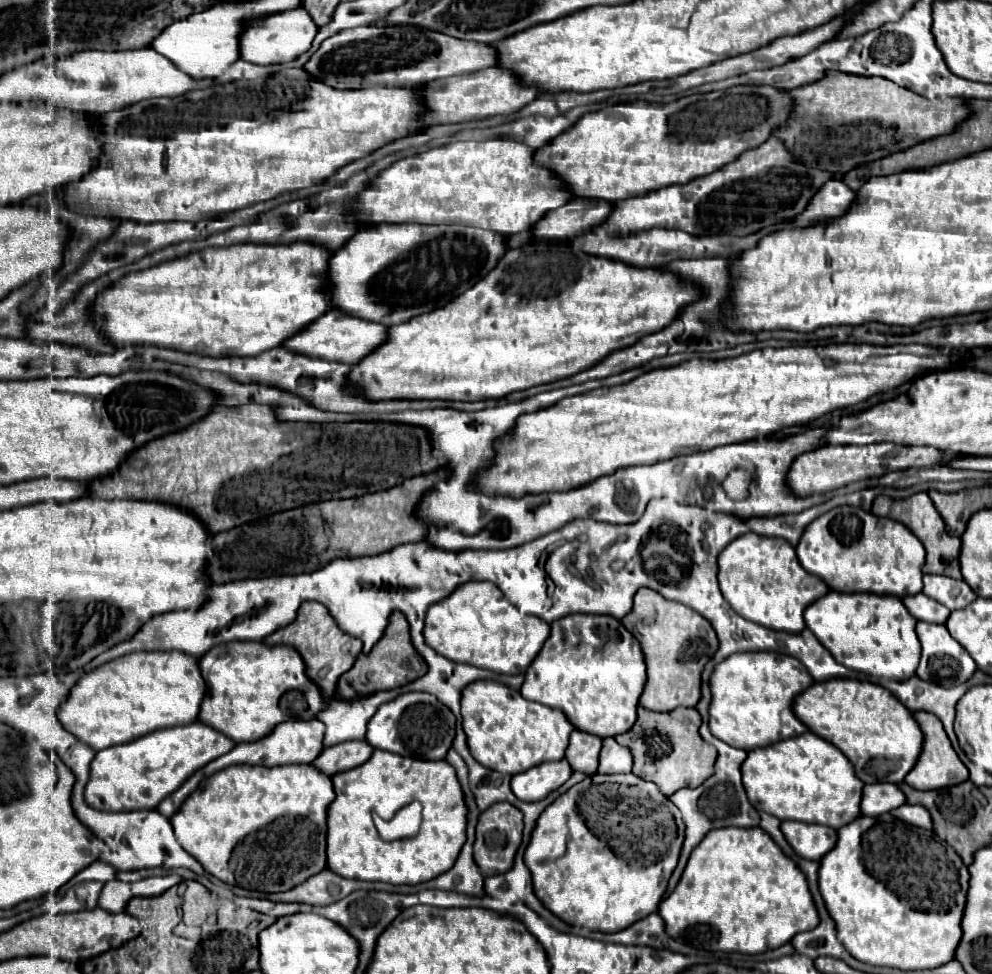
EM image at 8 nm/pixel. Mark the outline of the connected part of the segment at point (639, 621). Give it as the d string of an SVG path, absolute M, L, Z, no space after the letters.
M639 589L633 611L623 617L625 627L641 641L647 663L647 683L639 703L651 711L673 711L675 707L695 707L701 699L701 673L705 663L717 653L719 641L711 623L679 601L665 599L653 589Z

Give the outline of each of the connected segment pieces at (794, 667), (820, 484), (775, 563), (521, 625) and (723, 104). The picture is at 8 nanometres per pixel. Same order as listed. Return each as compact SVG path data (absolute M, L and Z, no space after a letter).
M747 651L747 653L731 655L723 663L719 663L711 675L713 701L709 707L709 715L711 715L709 727L711 727L713 735L717 735L721 741L725 741L733 747L741 747L745 751L777 743L779 739L789 739L789 737L801 735L809 729L793 713L793 701L799 693L803 693L813 683L815 681L809 675L809 671L805 669L805 665L801 661L797 661L795 657L789 657L789 655L783 655L777 651Z
M873 443L869 447L823 447L809 453L803 453L795 459L789 471L789 487L797 491L797 495L815 495L825 493L837 487L843 487L853 481L881 477L891 471L909 469L909 467L941 467L953 459L961 459L959 451L939 451L933 447L897 447L897 443Z
M747 533L731 541L719 553L719 587L727 603L745 619L777 631L797 633L805 629L803 611L809 603L829 593L823 579L807 573L797 561L795 549L777 537Z
M469 581L461 585L449 599L435 603L425 617L425 641L431 643L431 647L457 661L457 663L469 663L481 669L489 669L495 673L505 673L505 675L519 675L525 673L531 661L537 657L541 651L543 643L547 641L551 633L551 625L535 615L519 615L517 609L503 597L503 593L497 589L495 583L489 581Z
M735 85L725 91L711 91L675 99L671 103L619 103L605 107L597 113L589 113L577 121L575 127L559 135L549 145L537 151L537 161L559 177L567 179L569 191L575 197L589 199L629 199L657 191L669 185L685 185L695 177L709 175L727 163L733 163L741 153L765 143L773 129L785 127L791 109L791 95L785 89L771 85Z

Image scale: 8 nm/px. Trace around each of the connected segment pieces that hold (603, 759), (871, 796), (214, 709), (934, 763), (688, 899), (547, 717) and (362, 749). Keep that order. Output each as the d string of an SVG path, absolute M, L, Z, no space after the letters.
M613 737L603 739L603 749L599 755L599 773L631 773L633 755L629 749L621 747Z
M877 783L877 785L867 785L863 791L863 801L861 801L861 811L863 815L877 817L883 813L889 813L897 807L907 803L905 793L893 785L893 783Z
M233 641L207 651L199 667L209 689L199 719L233 737L237 743L261 739L289 719L315 719L329 703L321 689L307 677L299 651L287 645L269 647L257 641Z
M925 711L915 713L915 719L925 733L925 745L923 745L923 753L921 753L917 765L905 777L905 783L915 789L921 789L921 791L931 791L931 789L943 789L943 787L951 787L951 785L959 785L959 783L967 781L969 771L957 757L955 749L951 747L951 741L943 729L943 723L933 713L925 713Z
M723 827L709 831L693 849L675 891L661 901L659 915L665 917L665 927L677 941L707 951L737 951L751 955L777 949L789 943L797 933L811 931L819 923L805 875L799 871L797 863L777 847L769 833L759 827Z
M489 679L473 681L465 687L461 715L471 755L481 765L509 775L565 757L569 735L575 729L563 711L527 701L519 691Z
M347 741L347 743L341 743L341 745L327 747L313 761L313 765L327 775L335 775L335 773L349 771L353 767L363 765L373 755L373 751L375 749L367 741Z

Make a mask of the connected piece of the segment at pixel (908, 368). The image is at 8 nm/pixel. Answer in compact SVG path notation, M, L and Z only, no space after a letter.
M843 343L843 345L825 345L825 347L787 347L787 349L773 349L773 347L765 347L765 349L755 349L751 353L745 353L741 357L735 359L721 359L721 361L709 361L709 359L691 359L685 363L679 363L675 367L663 367L663 369L653 369L649 373L639 375L637 379L625 383L625 385L617 385L617 387L603 387L603 389L593 389L589 393L581 393L581 395L573 395L573 397L565 397L559 403L555 403L553 407L535 411L535 413L527 413L521 415L517 421L517 427L511 431L509 437L503 437L497 443L497 457L495 457L495 465L491 469L481 471L479 479L477 479L477 487L485 487L485 491L501 491L501 495L525 495L525 491L569 491L573 487L581 487L581 483L591 483L593 479L599 479L601 475L611 475L617 469L623 467L633 467L637 463L641 465L653 465L665 459L673 459L677 455L691 455L691 453L699 453L699 451L709 451L713 447L721 447L721 445L731 445L731 443L745 443L745 441L757 441L757 439L765 439L781 429L789 429L789 427L801 427L801 425L809 425L811 421L837 411L837 409L845 409L845 407L853 407L857 403L867 401L869 397L877 395L877 393L885 393L889 389L895 389L907 381L915 381L923 375L929 373L937 373L937 371L953 371L953 369L963 369L965 361L969 361L973 357L971 349L943 349L943 347L929 347L929 345L891 345L891 347L879 347L879 345L867 345L867 343Z

